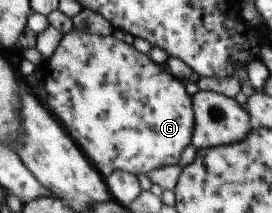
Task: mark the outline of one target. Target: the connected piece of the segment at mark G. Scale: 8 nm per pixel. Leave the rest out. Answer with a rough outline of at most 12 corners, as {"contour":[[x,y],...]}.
{"contour":[[72,29],[54,117],[109,177],[180,164],[193,95],[116,37]]}

